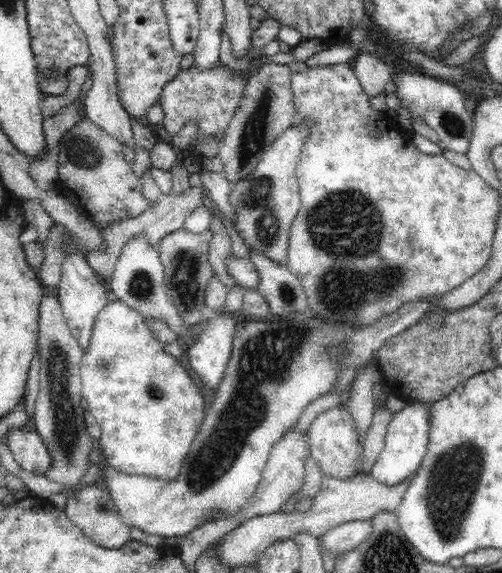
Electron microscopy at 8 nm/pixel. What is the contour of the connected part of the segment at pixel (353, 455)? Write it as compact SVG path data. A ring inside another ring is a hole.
M336 406L319 414L311 423L308 434L309 455L317 462L322 473L337 480L347 480L362 473L363 445L346 406Z

